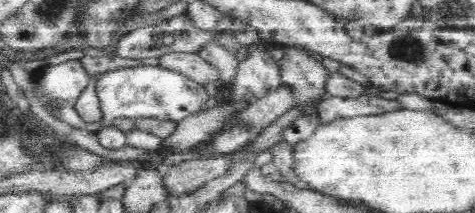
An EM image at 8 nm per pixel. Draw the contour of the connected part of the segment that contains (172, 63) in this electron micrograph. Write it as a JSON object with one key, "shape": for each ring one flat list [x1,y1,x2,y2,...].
{"shape":[[163,52,158,56,159,64,163,68,173,69,184,73,185,76,196,80,199,84,213,82,217,85,223,84,220,74,199,53,189,52]]}

